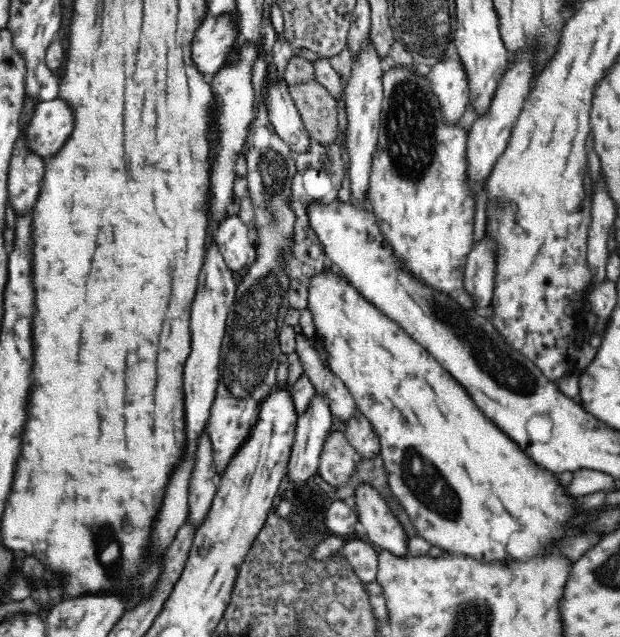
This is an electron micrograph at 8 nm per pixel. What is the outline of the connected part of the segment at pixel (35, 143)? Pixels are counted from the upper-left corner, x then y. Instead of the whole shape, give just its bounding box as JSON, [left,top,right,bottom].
[21,99,73,161]

